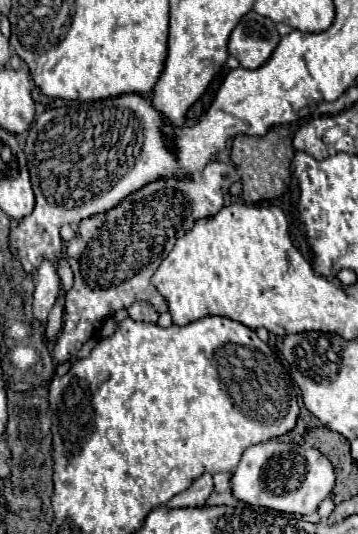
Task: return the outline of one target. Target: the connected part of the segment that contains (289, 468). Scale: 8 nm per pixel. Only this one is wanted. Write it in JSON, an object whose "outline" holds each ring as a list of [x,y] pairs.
{"outline":[[[277,440],[249,446],[231,474],[231,492],[237,500],[251,506],[301,516],[313,514],[319,502],[331,494],[333,486],[335,486],[333,466],[317,448]]]}

